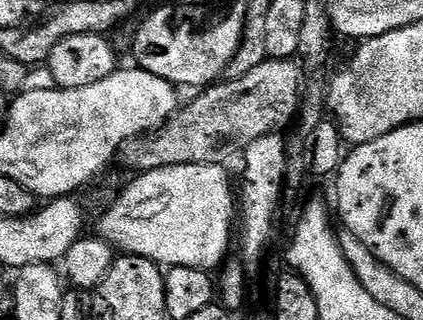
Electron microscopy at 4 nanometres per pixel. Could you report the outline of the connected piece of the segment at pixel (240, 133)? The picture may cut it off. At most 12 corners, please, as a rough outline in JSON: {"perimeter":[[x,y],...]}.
{"perimeter":[[265,58],[123,142],[131,172],[221,165],[285,129],[301,67]]}

